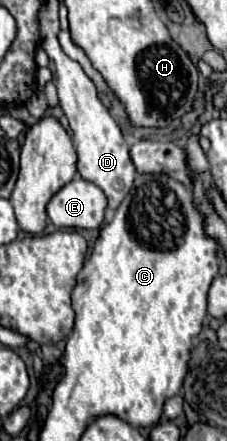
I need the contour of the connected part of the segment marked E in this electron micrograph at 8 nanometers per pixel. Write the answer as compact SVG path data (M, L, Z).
M73 178L47 204L47 216L57 228L99 228L105 220L107 196L99 186Z

